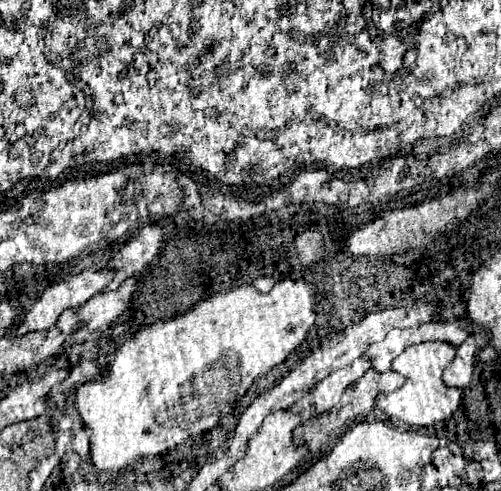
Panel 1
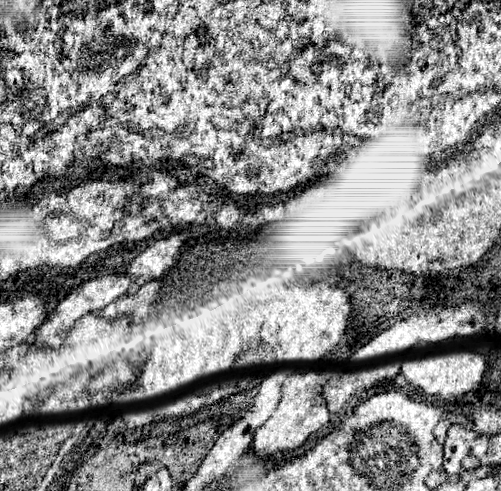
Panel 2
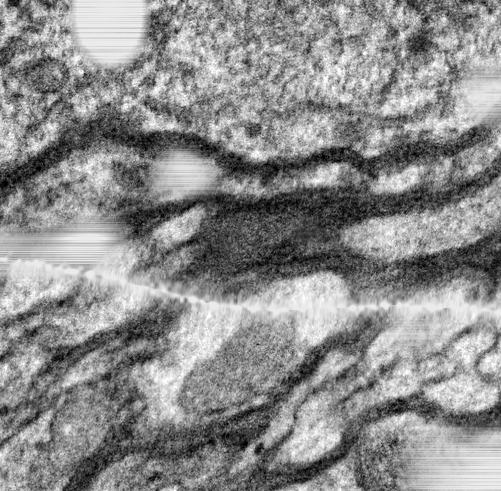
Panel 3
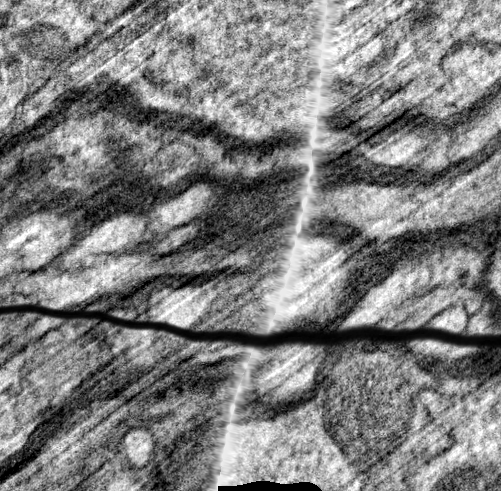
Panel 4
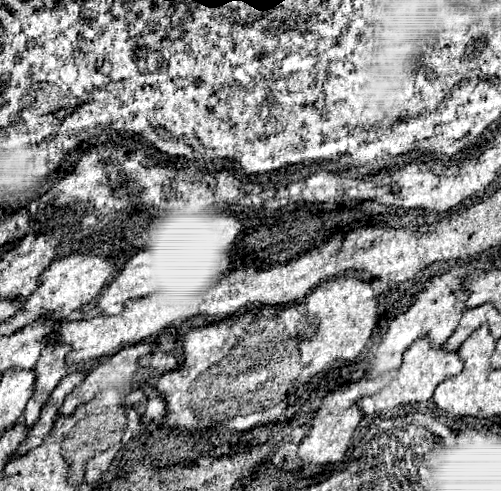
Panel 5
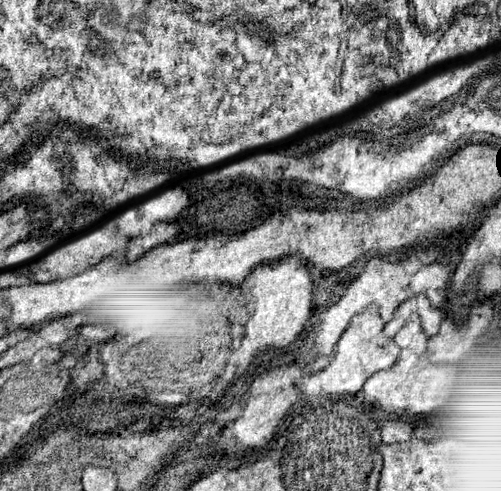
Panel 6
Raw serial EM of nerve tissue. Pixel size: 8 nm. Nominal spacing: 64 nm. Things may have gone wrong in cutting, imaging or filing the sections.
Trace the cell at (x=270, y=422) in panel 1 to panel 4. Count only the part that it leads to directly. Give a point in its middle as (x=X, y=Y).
(x=294, y=366)

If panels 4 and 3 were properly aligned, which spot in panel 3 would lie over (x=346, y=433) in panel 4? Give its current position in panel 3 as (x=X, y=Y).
(x=379, y=485)

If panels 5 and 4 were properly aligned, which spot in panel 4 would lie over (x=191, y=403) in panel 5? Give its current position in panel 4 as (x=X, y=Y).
(x=162, y=337)

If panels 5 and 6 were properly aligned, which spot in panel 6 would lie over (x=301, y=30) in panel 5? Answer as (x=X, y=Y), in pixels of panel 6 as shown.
(x=263, y=38)

